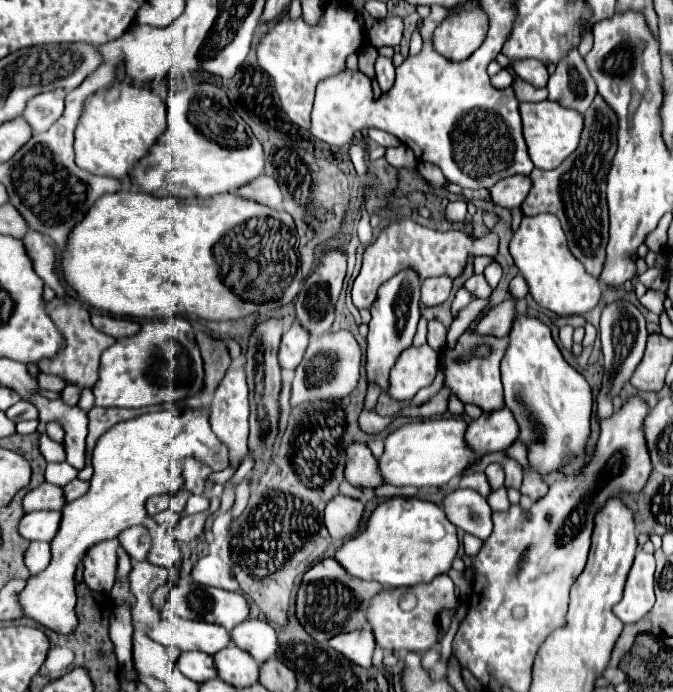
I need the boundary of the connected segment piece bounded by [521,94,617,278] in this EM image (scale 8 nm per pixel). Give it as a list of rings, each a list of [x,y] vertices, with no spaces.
[[[597,94],[591,108],[585,112],[585,128],[581,134],[579,148],[563,160],[555,170],[533,170],[533,188],[521,210],[525,216],[555,214],[567,236],[571,254],[585,266],[591,276],[599,276],[605,260],[605,246],[609,240],[609,216],[607,216],[607,172],[617,152],[617,116],[613,108]]]

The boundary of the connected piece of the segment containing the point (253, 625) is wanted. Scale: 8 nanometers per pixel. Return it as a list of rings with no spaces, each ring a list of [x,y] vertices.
[[[257,618],[245,620],[237,628],[233,628],[231,640],[241,650],[249,652],[259,664],[275,658],[275,652],[279,650],[279,638],[275,628],[269,622]]]

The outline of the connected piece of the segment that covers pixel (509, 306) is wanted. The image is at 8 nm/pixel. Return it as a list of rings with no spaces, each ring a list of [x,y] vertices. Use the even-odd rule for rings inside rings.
[[[511,300],[491,308],[475,326],[473,332],[477,336],[495,336],[495,338],[505,338],[509,334],[511,322],[515,318],[515,306]]]

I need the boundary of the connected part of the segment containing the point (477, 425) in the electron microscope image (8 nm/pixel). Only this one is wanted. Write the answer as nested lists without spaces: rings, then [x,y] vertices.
[[[509,408],[481,414],[477,420],[471,420],[467,428],[467,444],[481,456],[487,452],[505,450],[517,438],[519,424],[515,424],[515,416],[511,416]]]

